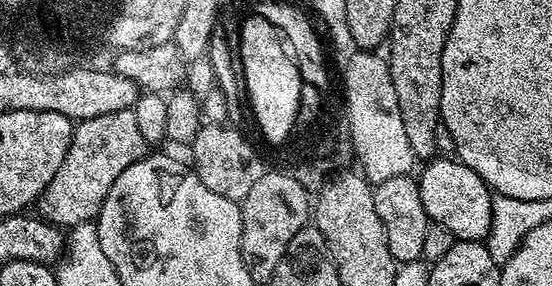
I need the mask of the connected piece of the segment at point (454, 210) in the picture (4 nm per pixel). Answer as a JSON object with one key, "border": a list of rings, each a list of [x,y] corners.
{"border":[[[436,156],[424,165],[427,167],[423,171],[418,171],[421,204],[425,204],[428,219],[437,225],[444,225],[456,240],[483,242],[493,220],[493,191],[484,184],[481,176],[477,176],[477,172],[473,172],[473,168],[451,158]]]}

